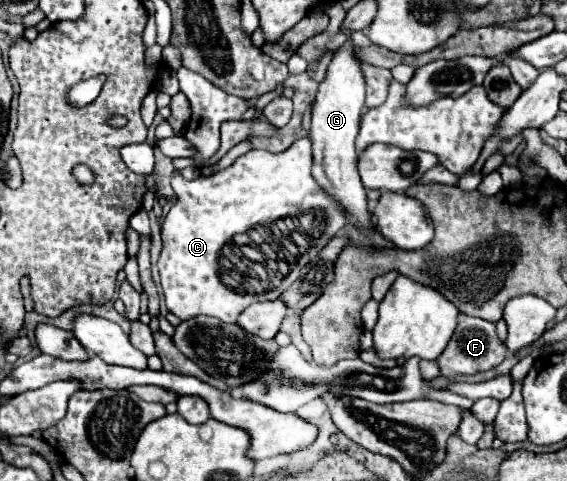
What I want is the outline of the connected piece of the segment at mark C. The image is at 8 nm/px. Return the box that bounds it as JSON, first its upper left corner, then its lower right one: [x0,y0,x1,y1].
[158,138,346,324]

